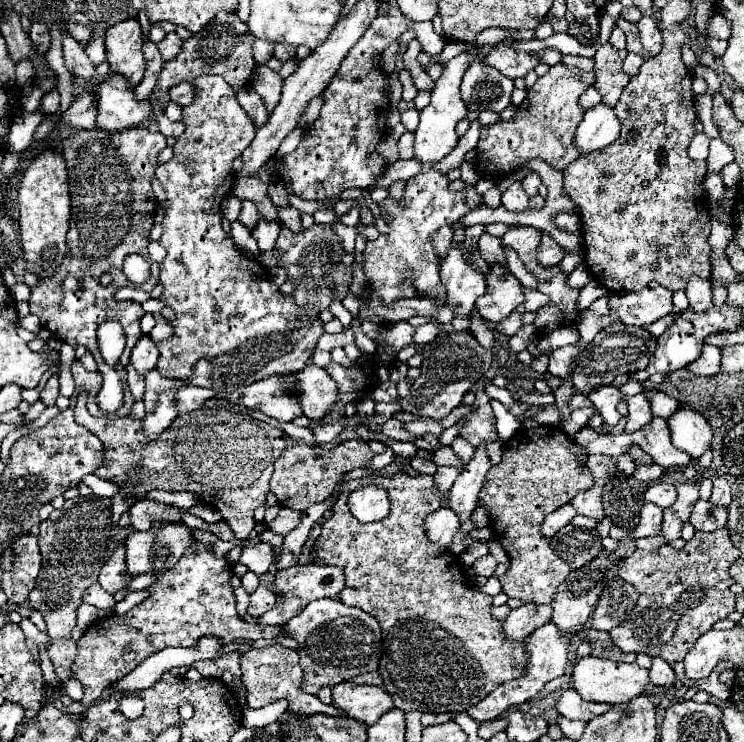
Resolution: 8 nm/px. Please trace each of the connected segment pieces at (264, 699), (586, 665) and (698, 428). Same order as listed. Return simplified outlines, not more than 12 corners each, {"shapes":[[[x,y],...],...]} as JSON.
{"shapes":[[[282,644],[242,652],[250,708],[288,698],[290,714],[344,716],[300,690],[298,654]],[[582,656],[572,686],[588,702],[620,704],[644,692],[638,664]],[[680,406],[668,418],[672,444],[698,460],[712,430],[700,412]]]}

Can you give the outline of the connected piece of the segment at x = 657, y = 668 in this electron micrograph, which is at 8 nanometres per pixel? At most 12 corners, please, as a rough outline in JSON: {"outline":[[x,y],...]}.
{"outline":[[662,658],[652,660],[650,682],[668,686],[674,670]]}

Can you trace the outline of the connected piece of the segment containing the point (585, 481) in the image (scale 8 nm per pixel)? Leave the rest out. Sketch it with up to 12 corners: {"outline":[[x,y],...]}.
{"outline":[[558,426],[522,428],[480,500],[510,598],[550,604],[570,566],[540,534],[592,486]]}

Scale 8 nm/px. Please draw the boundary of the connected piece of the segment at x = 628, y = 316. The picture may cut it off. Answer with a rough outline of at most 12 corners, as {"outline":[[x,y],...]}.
{"outline":[[658,282],[608,294],[624,324],[646,326],[674,310]]}

